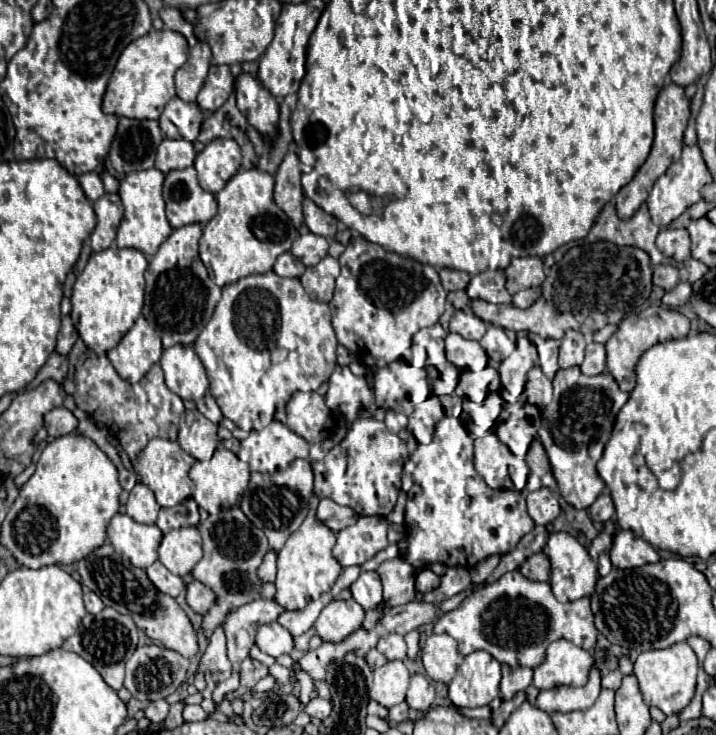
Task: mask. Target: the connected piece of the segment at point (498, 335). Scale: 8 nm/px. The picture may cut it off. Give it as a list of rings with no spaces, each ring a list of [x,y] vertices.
[[[489,325],[487,333],[483,335],[483,339],[479,343],[481,343],[481,347],[485,349],[485,353],[489,357],[489,367],[495,367],[495,369],[515,349],[515,343],[497,325]]]

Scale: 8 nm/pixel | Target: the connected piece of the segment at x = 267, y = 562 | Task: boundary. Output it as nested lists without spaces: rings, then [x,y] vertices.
[[[269,551],[267,553],[267,557],[263,559],[263,565],[259,567],[259,577],[261,577],[261,581],[263,583],[269,583],[269,581],[275,581],[275,559],[277,559],[277,555],[273,553],[273,551]]]

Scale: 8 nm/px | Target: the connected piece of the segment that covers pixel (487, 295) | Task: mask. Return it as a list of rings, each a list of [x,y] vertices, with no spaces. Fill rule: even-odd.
[[[483,271],[471,277],[467,285],[467,295],[471,299],[483,299],[489,303],[509,303],[511,295],[505,289],[505,273],[503,271]]]

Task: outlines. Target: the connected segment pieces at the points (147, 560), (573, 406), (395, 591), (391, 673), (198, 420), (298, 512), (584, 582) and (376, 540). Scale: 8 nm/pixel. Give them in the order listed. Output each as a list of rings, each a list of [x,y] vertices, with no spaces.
[[[117,513],[107,527],[107,537],[119,555],[127,557],[131,565],[145,569],[157,559],[163,533],[157,525],[141,525],[129,515]]]
[[[569,367],[559,369],[553,379],[553,401],[541,411],[543,429],[539,429],[539,437],[549,455],[559,493],[575,509],[587,509],[605,487],[595,465],[611,437],[615,417],[627,399],[629,393],[621,391],[607,371],[587,377],[579,367]]]
[[[405,559],[385,561],[377,573],[383,581],[383,601],[387,607],[405,605],[415,599],[415,569]]]
[[[389,661],[383,667],[373,671],[373,684],[368,688],[368,695],[383,707],[393,707],[405,701],[409,687],[409,671],[403,661]]]
[[[197,409],[185,411],[177,441],[181,449],[193,459],[211,459],[215,447],[219,445],[217,425],[203,417]]]
[[[295,459],[285,471],[277,471],[273,475],[251,473],[247,493],[243,493],[243,499],[241,499],[241,511],[247,515],[247,519],[257,529],[263,529],[263,533],[269,539],[271,549],[275,553],[279,553],[283,543],[287,541],[287,537],[295,529],[299,529],[299,525],[307,517],[311,495],[313,495],[311,461],[309,459]]]
[[[551,533],[543,551],[551,559],[551,579],[549,579],[549,583],[553,587],[553,595],[555,595],[557,601],[561,601],[561,603],[575,601],[575,599],[581,599],[581,597],[589,597],[595,591],[597,565],[589,557],[587,549],[577,541],[577,537],[569,535],[569,533]]]
[[[359,517],[351,527],[337,533],[333,557],[343,565],[363,565],[387,547],[387,519]]]

